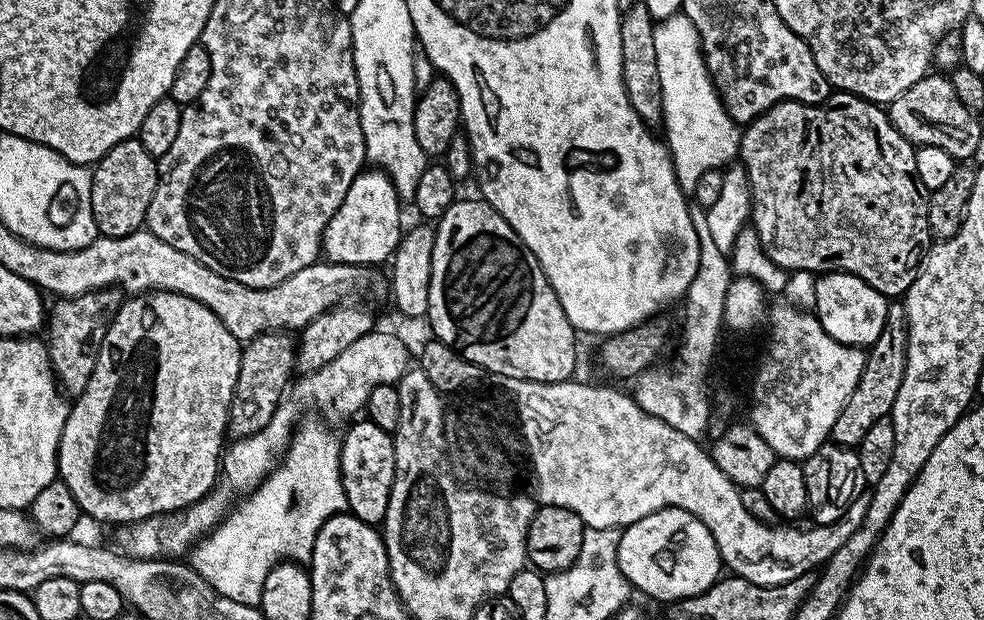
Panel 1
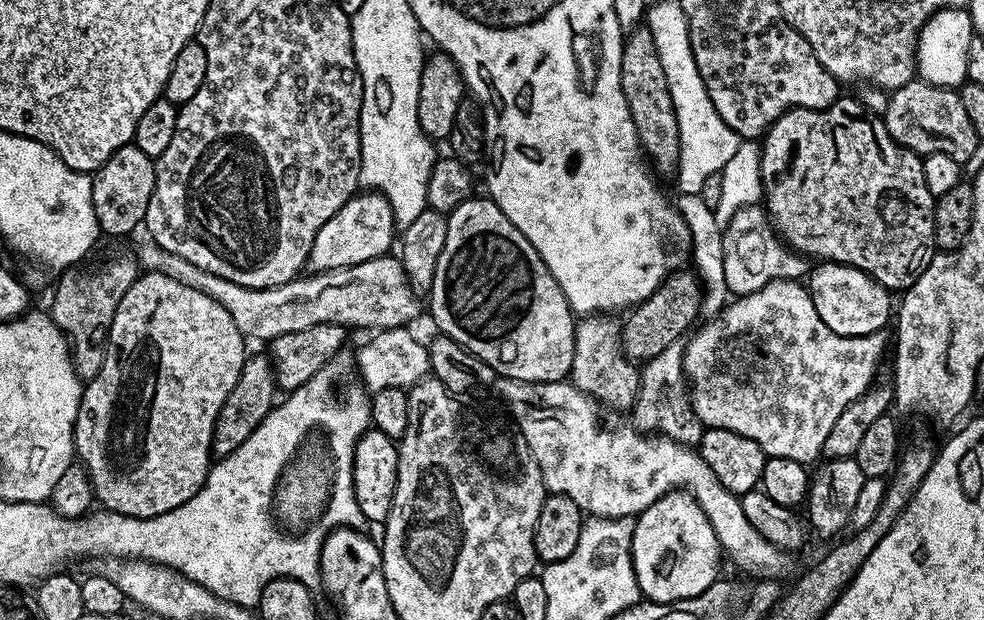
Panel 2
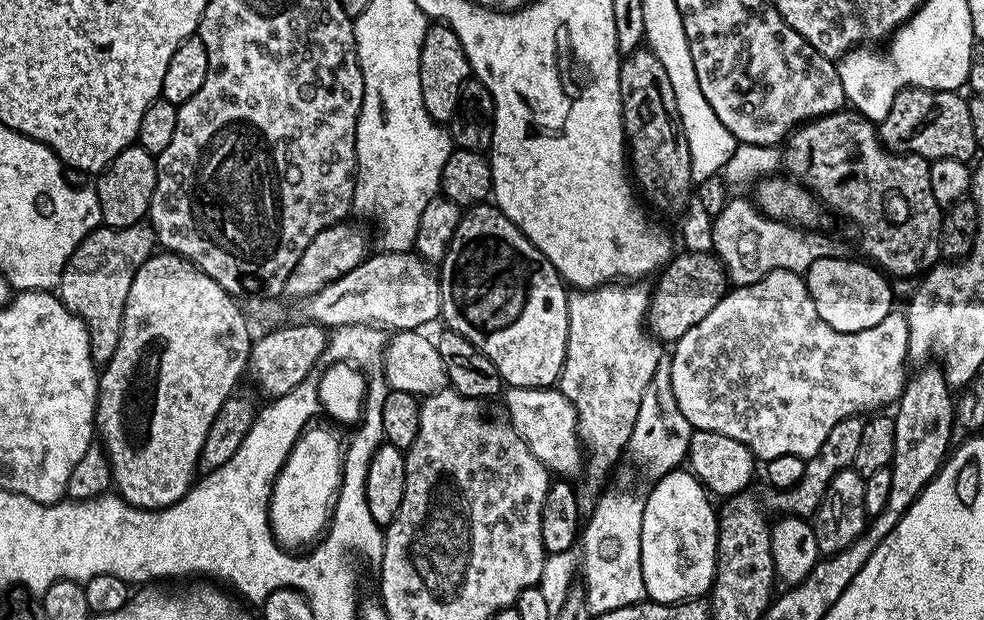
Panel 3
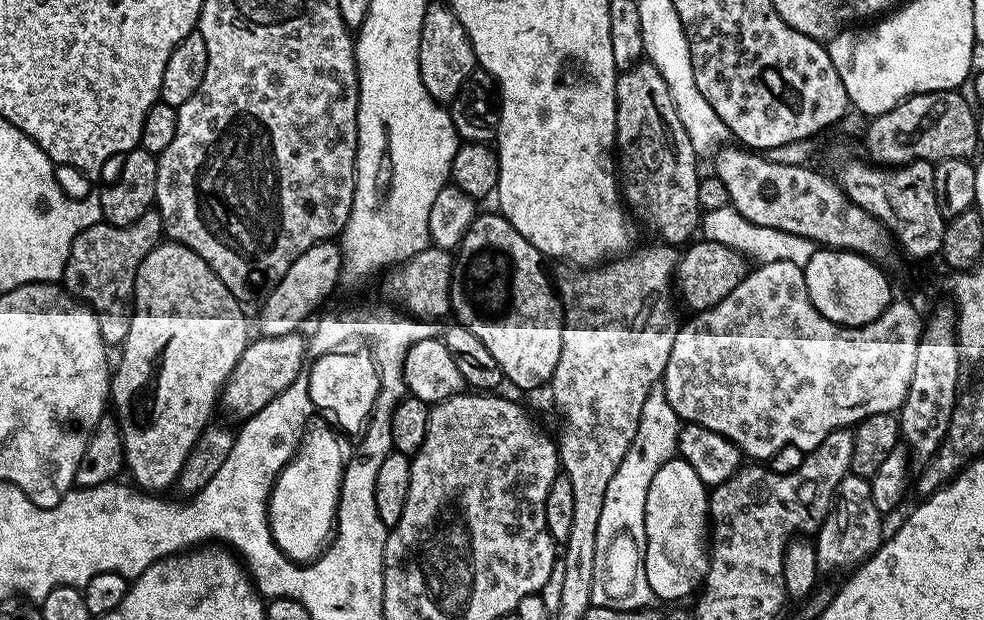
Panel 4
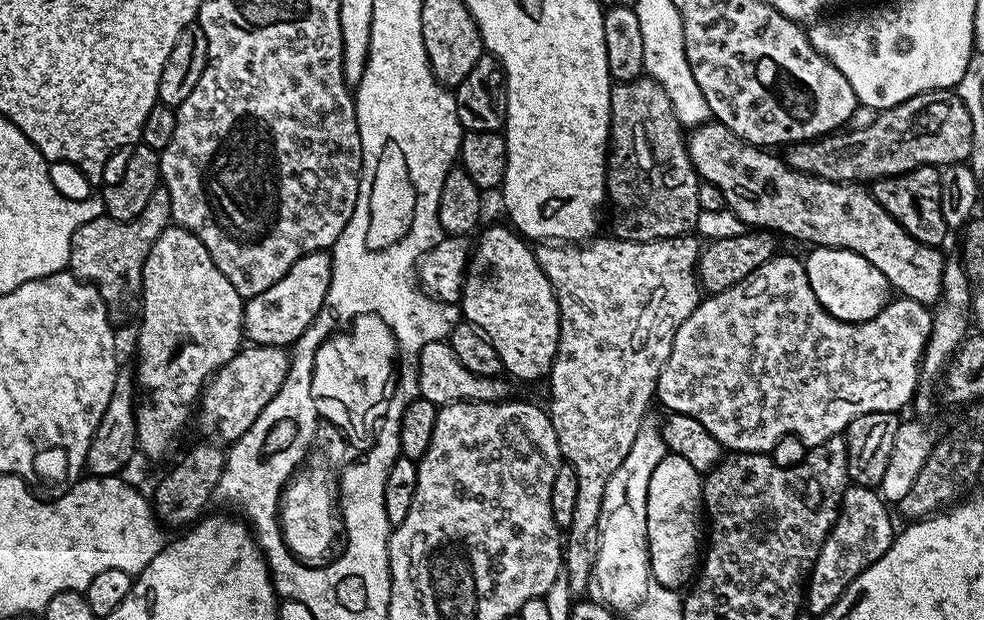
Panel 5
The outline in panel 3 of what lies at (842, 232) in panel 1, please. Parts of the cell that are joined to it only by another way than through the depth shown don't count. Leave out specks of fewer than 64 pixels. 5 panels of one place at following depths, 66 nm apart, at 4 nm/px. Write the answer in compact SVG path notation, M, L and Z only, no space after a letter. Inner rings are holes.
M841 110L832 112L828 116L818 116L814 120L807 121L795 129L787 137L786 143L783 145L783 167L789 173L800 174L796 172L808 172L807 187L811 188L816 199L820 201L825 209L828 208L832 212L837 212L840 216L845 216L850 223L856 224L856 228L860 231L860 242L858 241L859 251L865 252L867 259L871 261L875 267L889 277L895 276L916 276L928 271L929 268L935 268L941 259L940 254L940 218L942 215L942 206L934 198L934 190L930 190L930 170L928 169L929 161L922 156L913 156L911 154L901 154L899 152L889 152L884 144L880 141L878 128L873 121L866 119L855 110Z

